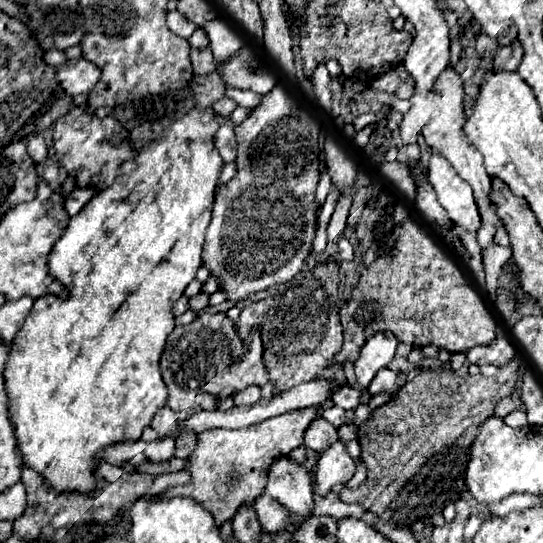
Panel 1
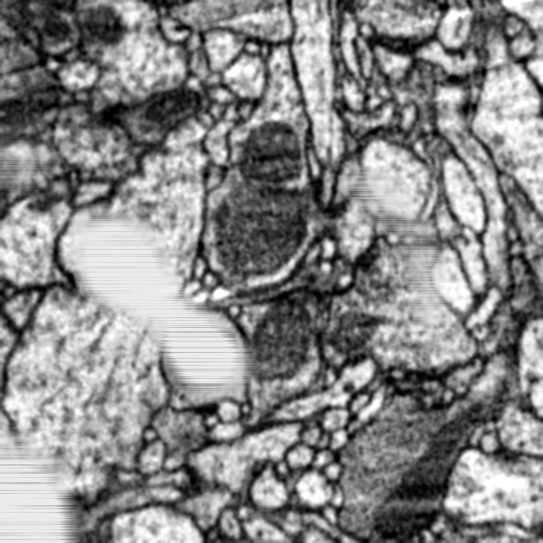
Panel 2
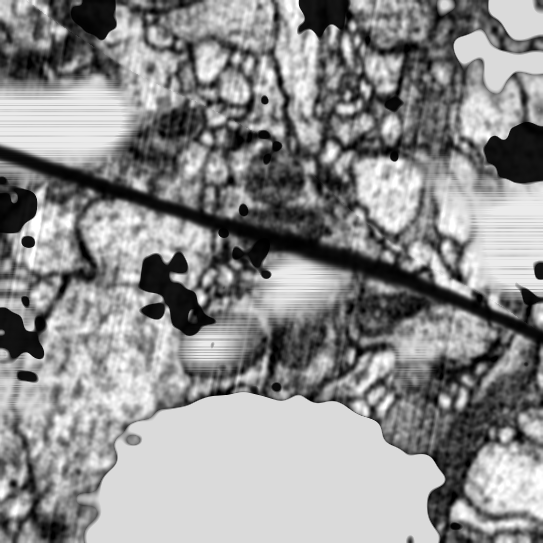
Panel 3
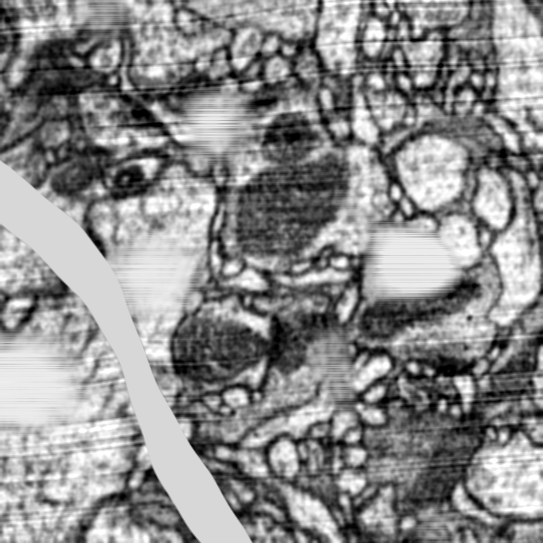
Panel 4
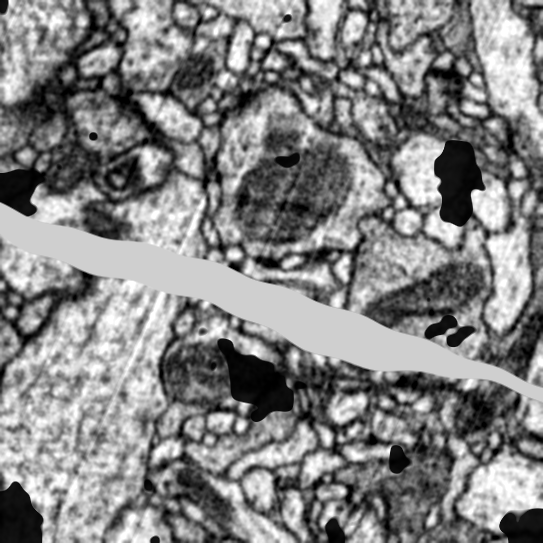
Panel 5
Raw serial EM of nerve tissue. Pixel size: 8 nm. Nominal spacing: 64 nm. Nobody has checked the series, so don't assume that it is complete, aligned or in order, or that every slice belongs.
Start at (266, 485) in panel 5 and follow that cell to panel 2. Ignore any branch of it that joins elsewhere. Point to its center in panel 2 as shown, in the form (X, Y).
(268, 495)

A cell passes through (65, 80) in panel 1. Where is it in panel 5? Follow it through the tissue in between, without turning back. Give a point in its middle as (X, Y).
(101, 61)

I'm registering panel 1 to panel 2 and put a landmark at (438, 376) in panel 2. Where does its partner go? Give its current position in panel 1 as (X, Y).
(461, 355)

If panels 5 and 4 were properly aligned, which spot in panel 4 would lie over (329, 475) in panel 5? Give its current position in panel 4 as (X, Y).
(355, 435)

